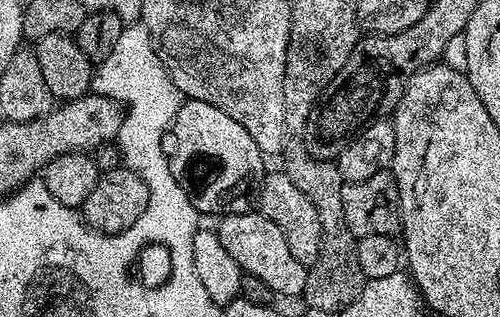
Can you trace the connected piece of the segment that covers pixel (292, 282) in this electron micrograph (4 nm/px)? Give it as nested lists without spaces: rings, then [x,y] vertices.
[[[247,212],[244,214],[224,214],[217,219],[216,233],[220,244],[232,255],[232,260],[240,267],[243,274],[251,274],[264,280],[268,288],[274,290],[275,295],[294,298],[306,293],[307,267],[292,256],[288,249],[288,240],[284,240],[284,232],[272,224],[260,212]]]

